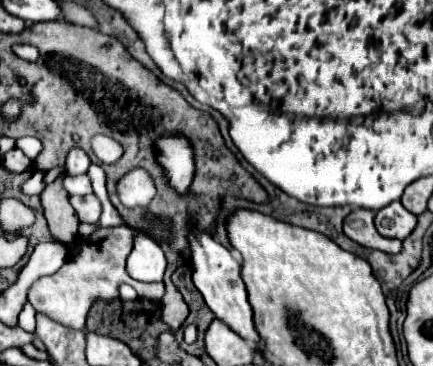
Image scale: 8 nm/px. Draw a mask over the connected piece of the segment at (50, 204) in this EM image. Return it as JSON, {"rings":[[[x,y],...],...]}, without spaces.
{"rings":[[[62,182],[48,184],[42,190],[40,200],[44,206],[44,216],[48,220],[50,234],[58,242],[70,244],[76,236],[76,216],[74,216],[74,208],[68,202],[68,192],[64,190]]]}

